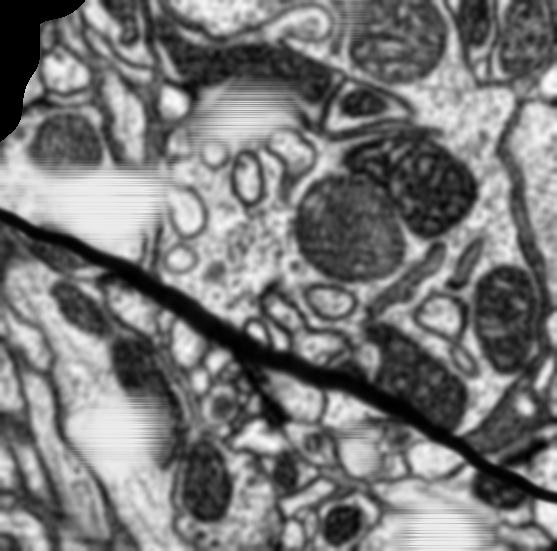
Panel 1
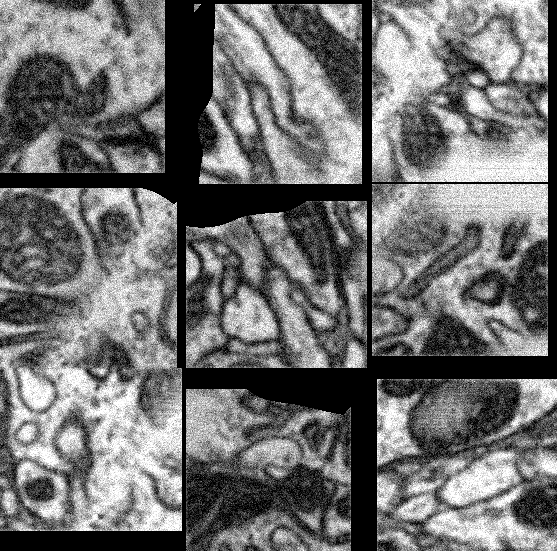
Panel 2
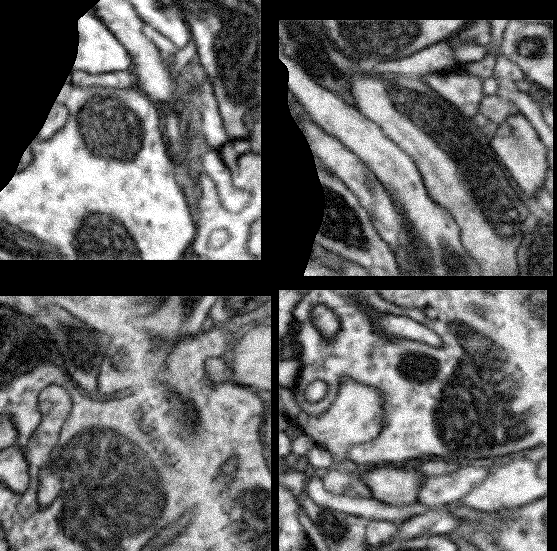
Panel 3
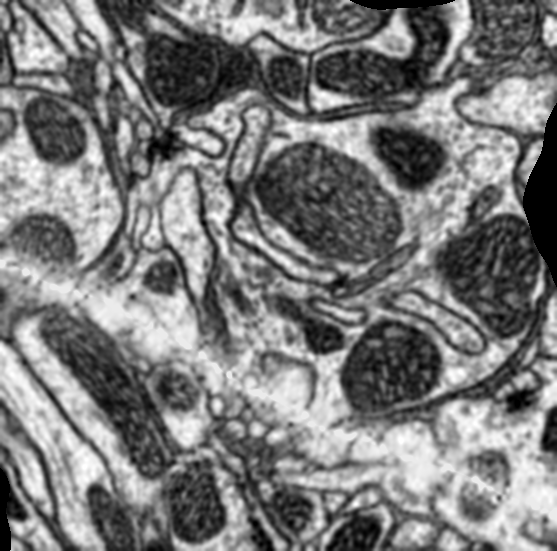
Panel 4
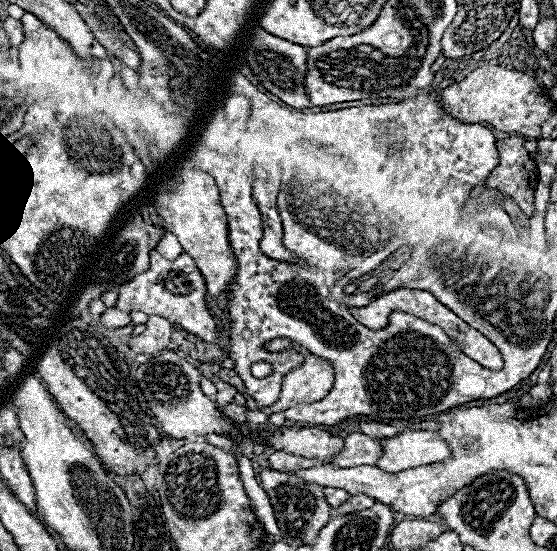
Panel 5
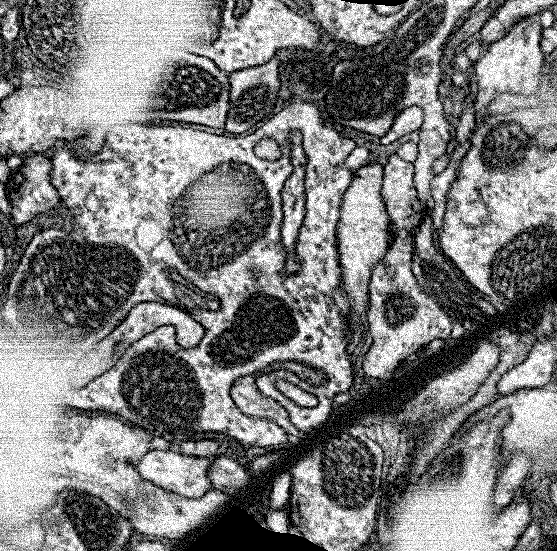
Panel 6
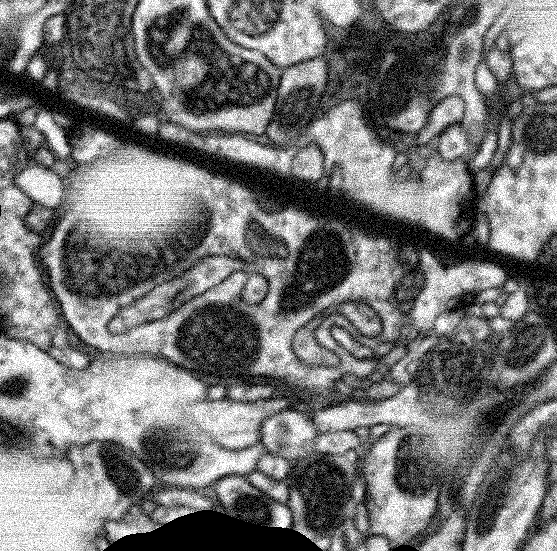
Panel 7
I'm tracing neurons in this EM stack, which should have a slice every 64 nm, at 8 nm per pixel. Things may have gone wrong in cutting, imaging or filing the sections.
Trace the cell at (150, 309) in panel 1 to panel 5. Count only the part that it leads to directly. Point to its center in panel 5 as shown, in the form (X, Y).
(112, 319)

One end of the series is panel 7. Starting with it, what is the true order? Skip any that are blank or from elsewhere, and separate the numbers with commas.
7, 6, 5, 4, 3, 2, 1

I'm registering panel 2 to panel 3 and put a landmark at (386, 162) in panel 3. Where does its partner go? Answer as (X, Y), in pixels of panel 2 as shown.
(257, 73)

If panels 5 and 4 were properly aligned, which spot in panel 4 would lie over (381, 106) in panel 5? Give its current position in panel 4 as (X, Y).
(388, 113)

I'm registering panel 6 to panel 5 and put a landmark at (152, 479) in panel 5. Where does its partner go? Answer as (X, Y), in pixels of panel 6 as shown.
(387, 469)

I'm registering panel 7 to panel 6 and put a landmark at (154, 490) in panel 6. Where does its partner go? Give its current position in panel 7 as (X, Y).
(190, 439)

